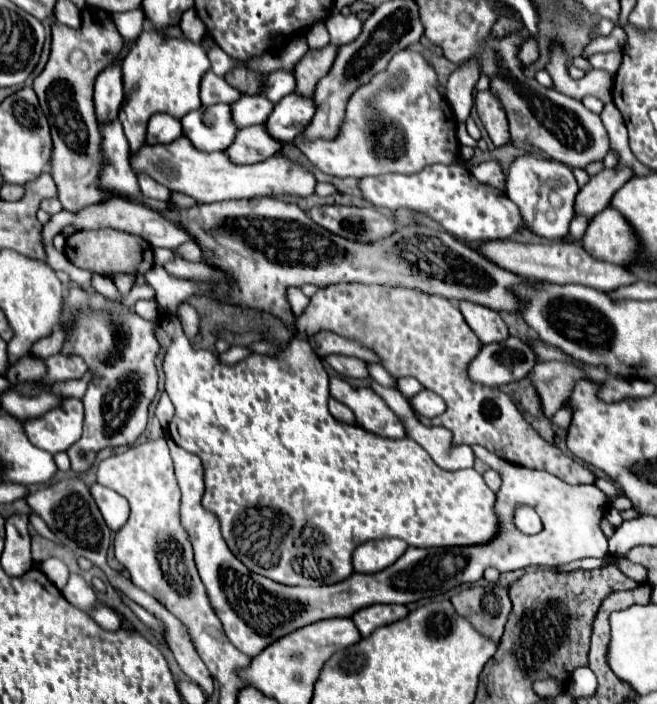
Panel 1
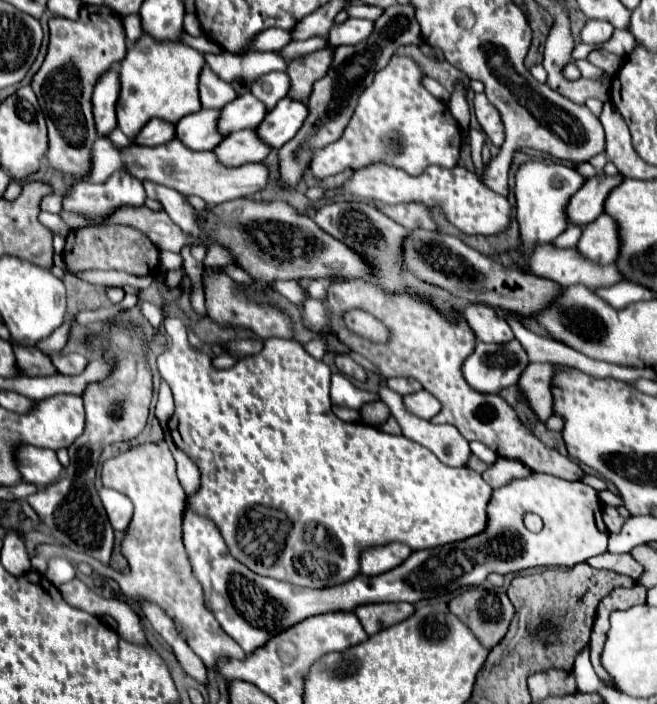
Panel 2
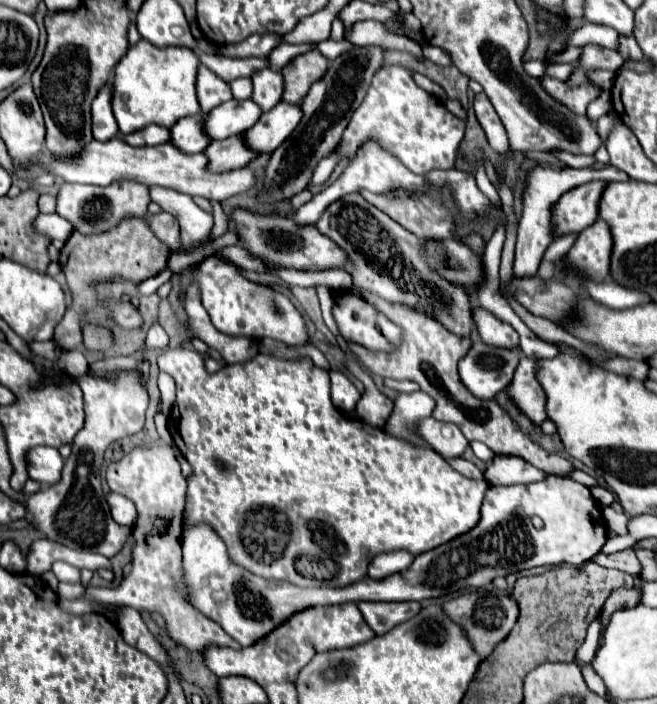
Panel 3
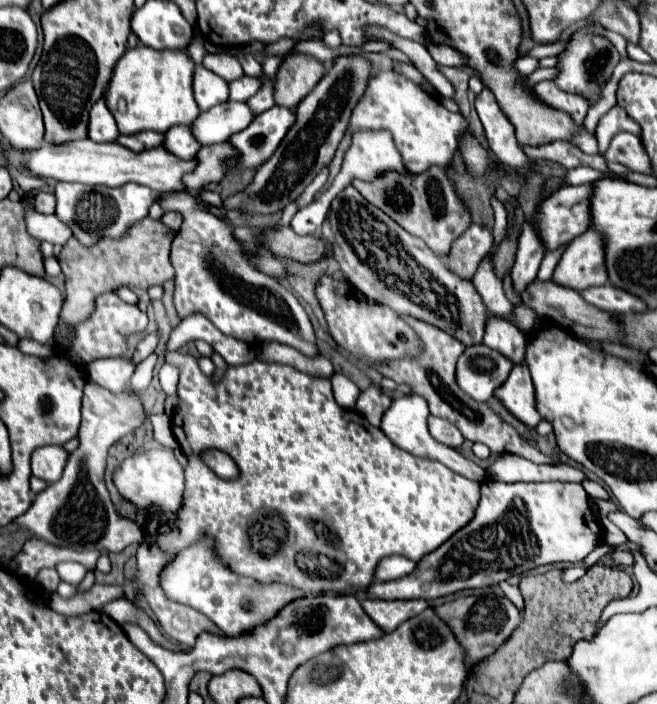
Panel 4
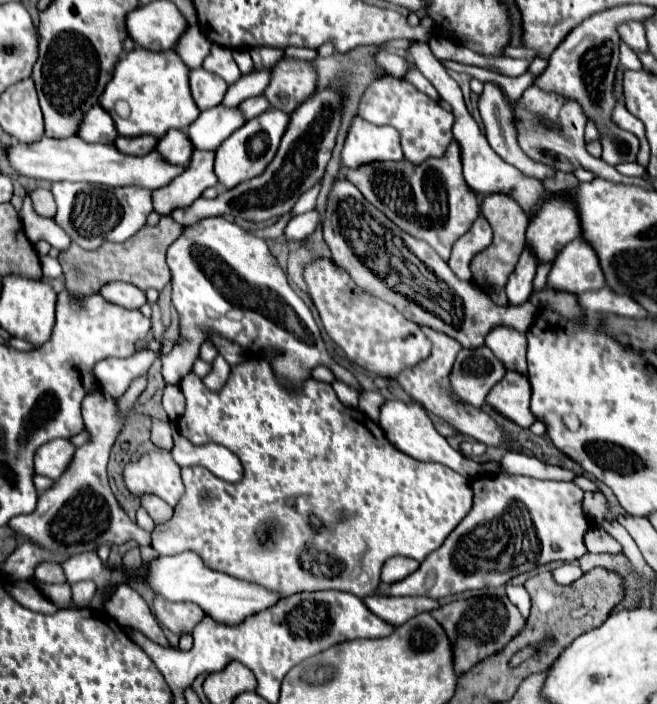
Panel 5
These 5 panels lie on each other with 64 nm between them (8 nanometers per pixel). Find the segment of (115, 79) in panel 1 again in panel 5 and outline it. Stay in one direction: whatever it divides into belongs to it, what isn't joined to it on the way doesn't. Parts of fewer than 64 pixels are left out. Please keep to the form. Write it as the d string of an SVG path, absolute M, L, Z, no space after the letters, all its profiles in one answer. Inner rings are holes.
M96 104L94 108L90 108L86 112L84 124L80 126L78 136L88 142L102 140L102 144L112 144L116 140L118 132L116 132L116 126L114 126L114 120L110 118L110 114L106 110L102 110L100 104Z

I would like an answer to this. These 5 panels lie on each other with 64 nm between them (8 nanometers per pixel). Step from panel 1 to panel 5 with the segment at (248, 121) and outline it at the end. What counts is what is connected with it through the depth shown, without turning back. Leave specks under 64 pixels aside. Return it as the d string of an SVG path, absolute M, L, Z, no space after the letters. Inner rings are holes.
M222 104L200 112L200 116L188 126L188 136L198 150L216 150L232 132L246 122L238 106L226 108Z

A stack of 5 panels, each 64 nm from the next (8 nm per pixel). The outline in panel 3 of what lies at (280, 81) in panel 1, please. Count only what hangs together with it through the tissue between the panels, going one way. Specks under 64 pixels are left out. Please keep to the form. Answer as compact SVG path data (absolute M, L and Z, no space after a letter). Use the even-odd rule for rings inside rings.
M266 68L264 72L256 72L256 76L252 76L254 82L254 92L252 92L252 100L262 108L262 112L272 110L284 92L284 78L280 72Z

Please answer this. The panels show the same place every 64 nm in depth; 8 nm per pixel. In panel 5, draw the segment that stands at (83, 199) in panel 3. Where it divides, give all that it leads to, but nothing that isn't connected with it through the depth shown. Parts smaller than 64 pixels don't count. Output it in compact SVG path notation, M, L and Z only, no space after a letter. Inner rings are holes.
M54 182L52 194L58 204L56 222L84 250L96 250L104 242L124 242L138 232L152 212L152 192L140 186L108 188L80 182Z

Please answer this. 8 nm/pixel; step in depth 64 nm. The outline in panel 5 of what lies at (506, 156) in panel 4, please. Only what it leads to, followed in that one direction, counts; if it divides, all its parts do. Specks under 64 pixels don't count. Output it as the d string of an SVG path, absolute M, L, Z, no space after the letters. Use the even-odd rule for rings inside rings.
M486 82L484 84L484 92L480 94L478 98L478 110L480 110L480 116L482 116L482 122L484 122L484 128L486 128L486 138L488 138L488 144L492 146L492 150L502 158L506 160L508 164L516 166L520 172L524 172L526 176L532 176L532 178L546 178L546 176L554 176L554 170L548 168L546 164L540 164L540 162L534 162L532 158L524 156L524 152L520 150L518 146L518 140L516 140L516 126L514 126L514 116L512 116L512 108L502 92L500 86L492 84L492 82Z

